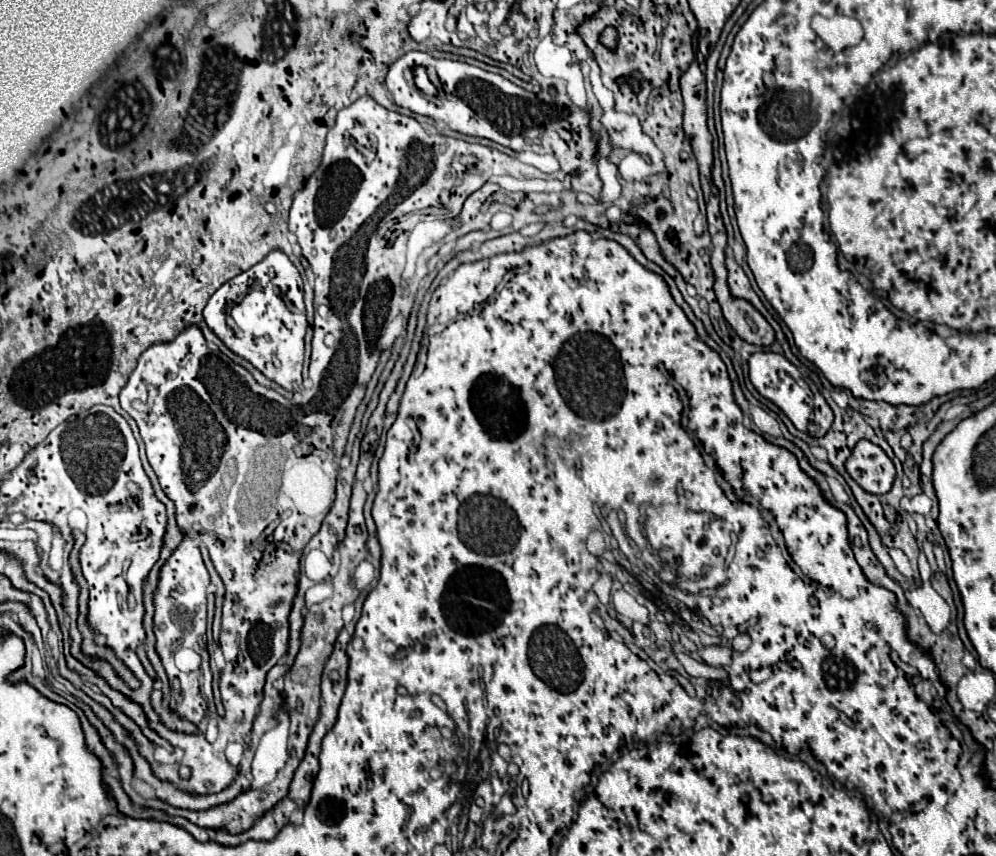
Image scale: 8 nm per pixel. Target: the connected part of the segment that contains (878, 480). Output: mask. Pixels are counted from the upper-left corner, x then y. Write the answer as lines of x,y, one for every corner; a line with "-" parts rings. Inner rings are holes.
863,441
863,455
851,455
847,459
849,475
869,493
887,493
895,479
893,461
885,455
879,445

